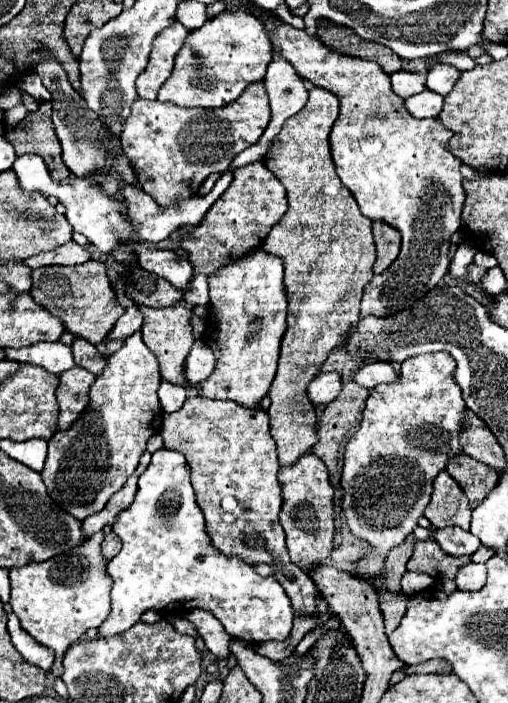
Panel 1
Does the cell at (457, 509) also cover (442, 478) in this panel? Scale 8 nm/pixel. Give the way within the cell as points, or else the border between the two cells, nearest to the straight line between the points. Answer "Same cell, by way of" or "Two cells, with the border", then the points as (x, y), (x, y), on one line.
Same cell, by way of (445, 501)

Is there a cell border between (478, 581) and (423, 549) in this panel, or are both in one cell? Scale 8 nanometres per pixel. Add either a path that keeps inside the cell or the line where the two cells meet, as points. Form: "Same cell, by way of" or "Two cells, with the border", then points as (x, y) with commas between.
Two cells, with the border (454, 580), (457, 571), (462, 566), (465, 566), (465, 563), (471, 561)

